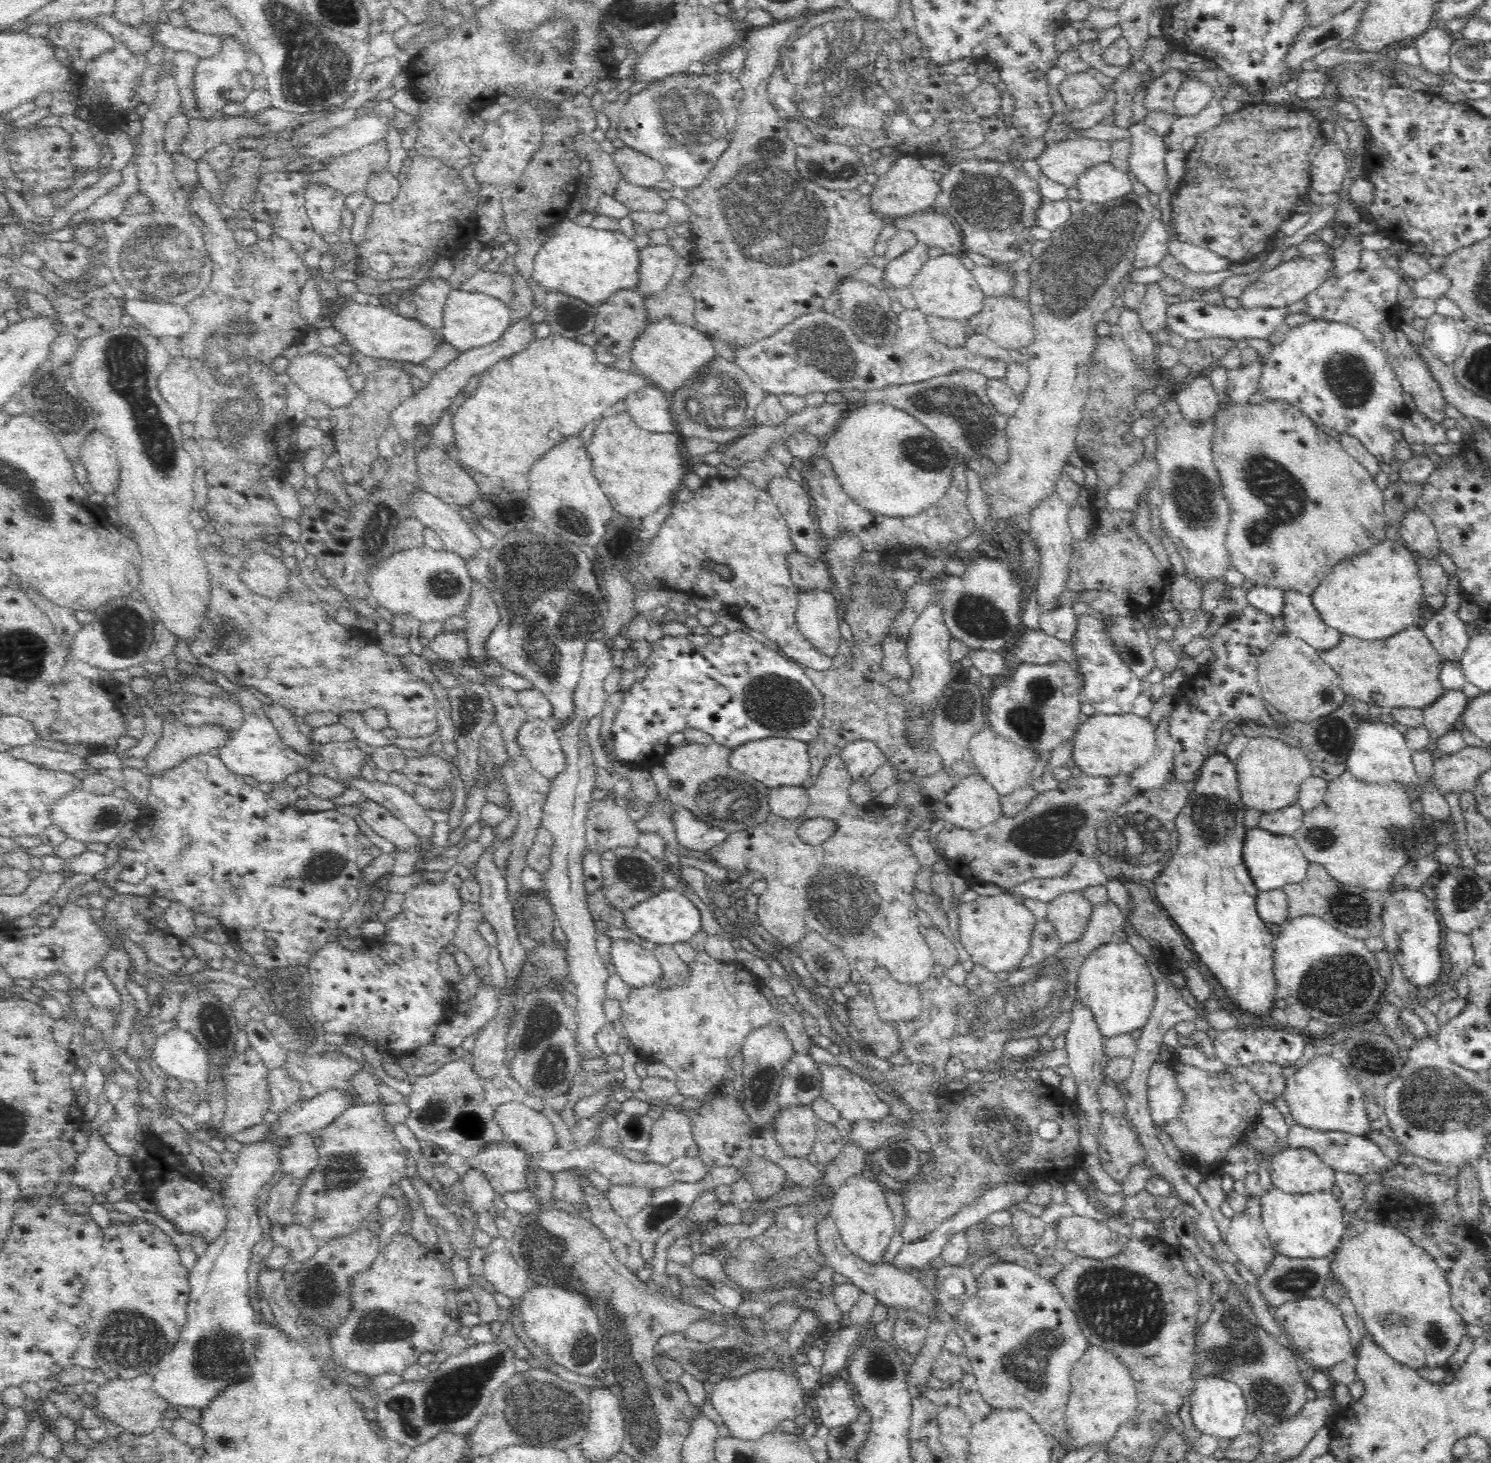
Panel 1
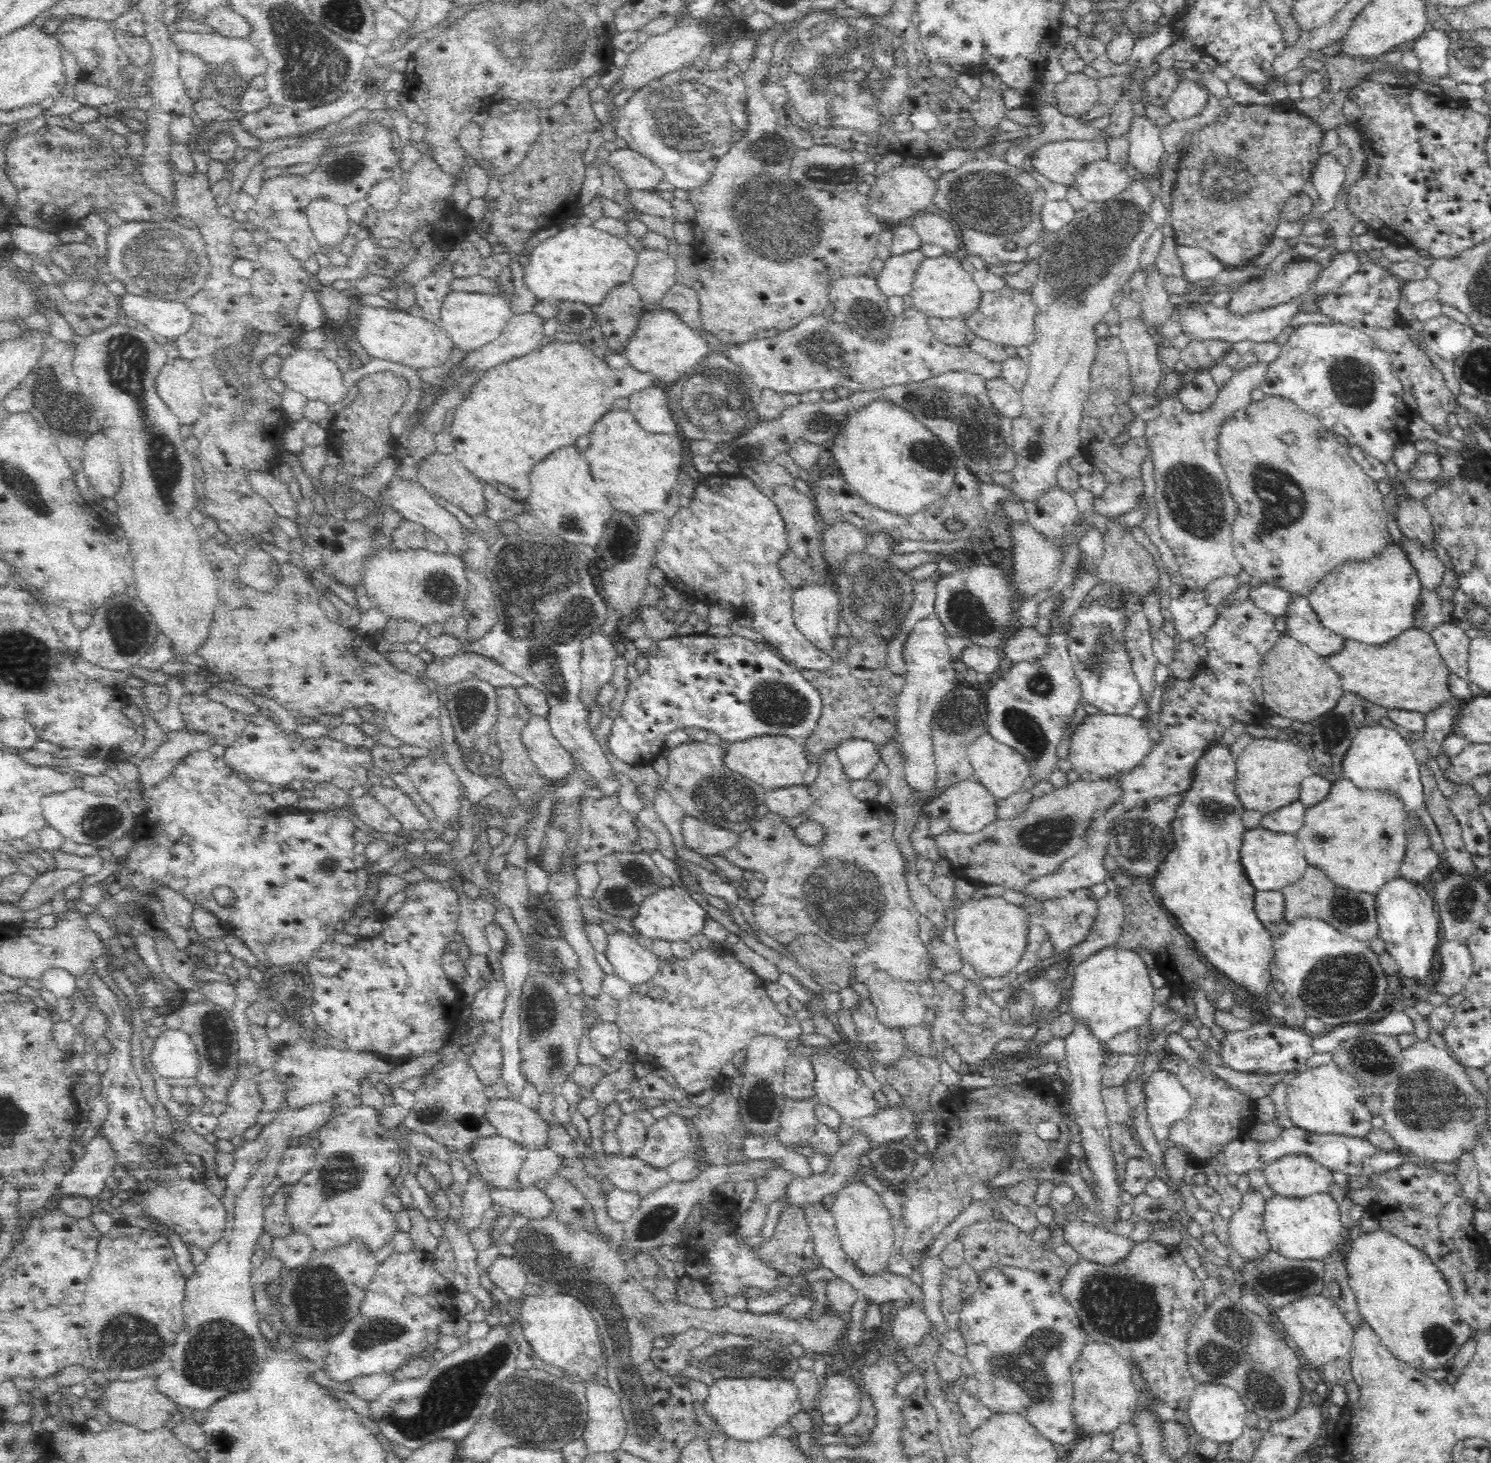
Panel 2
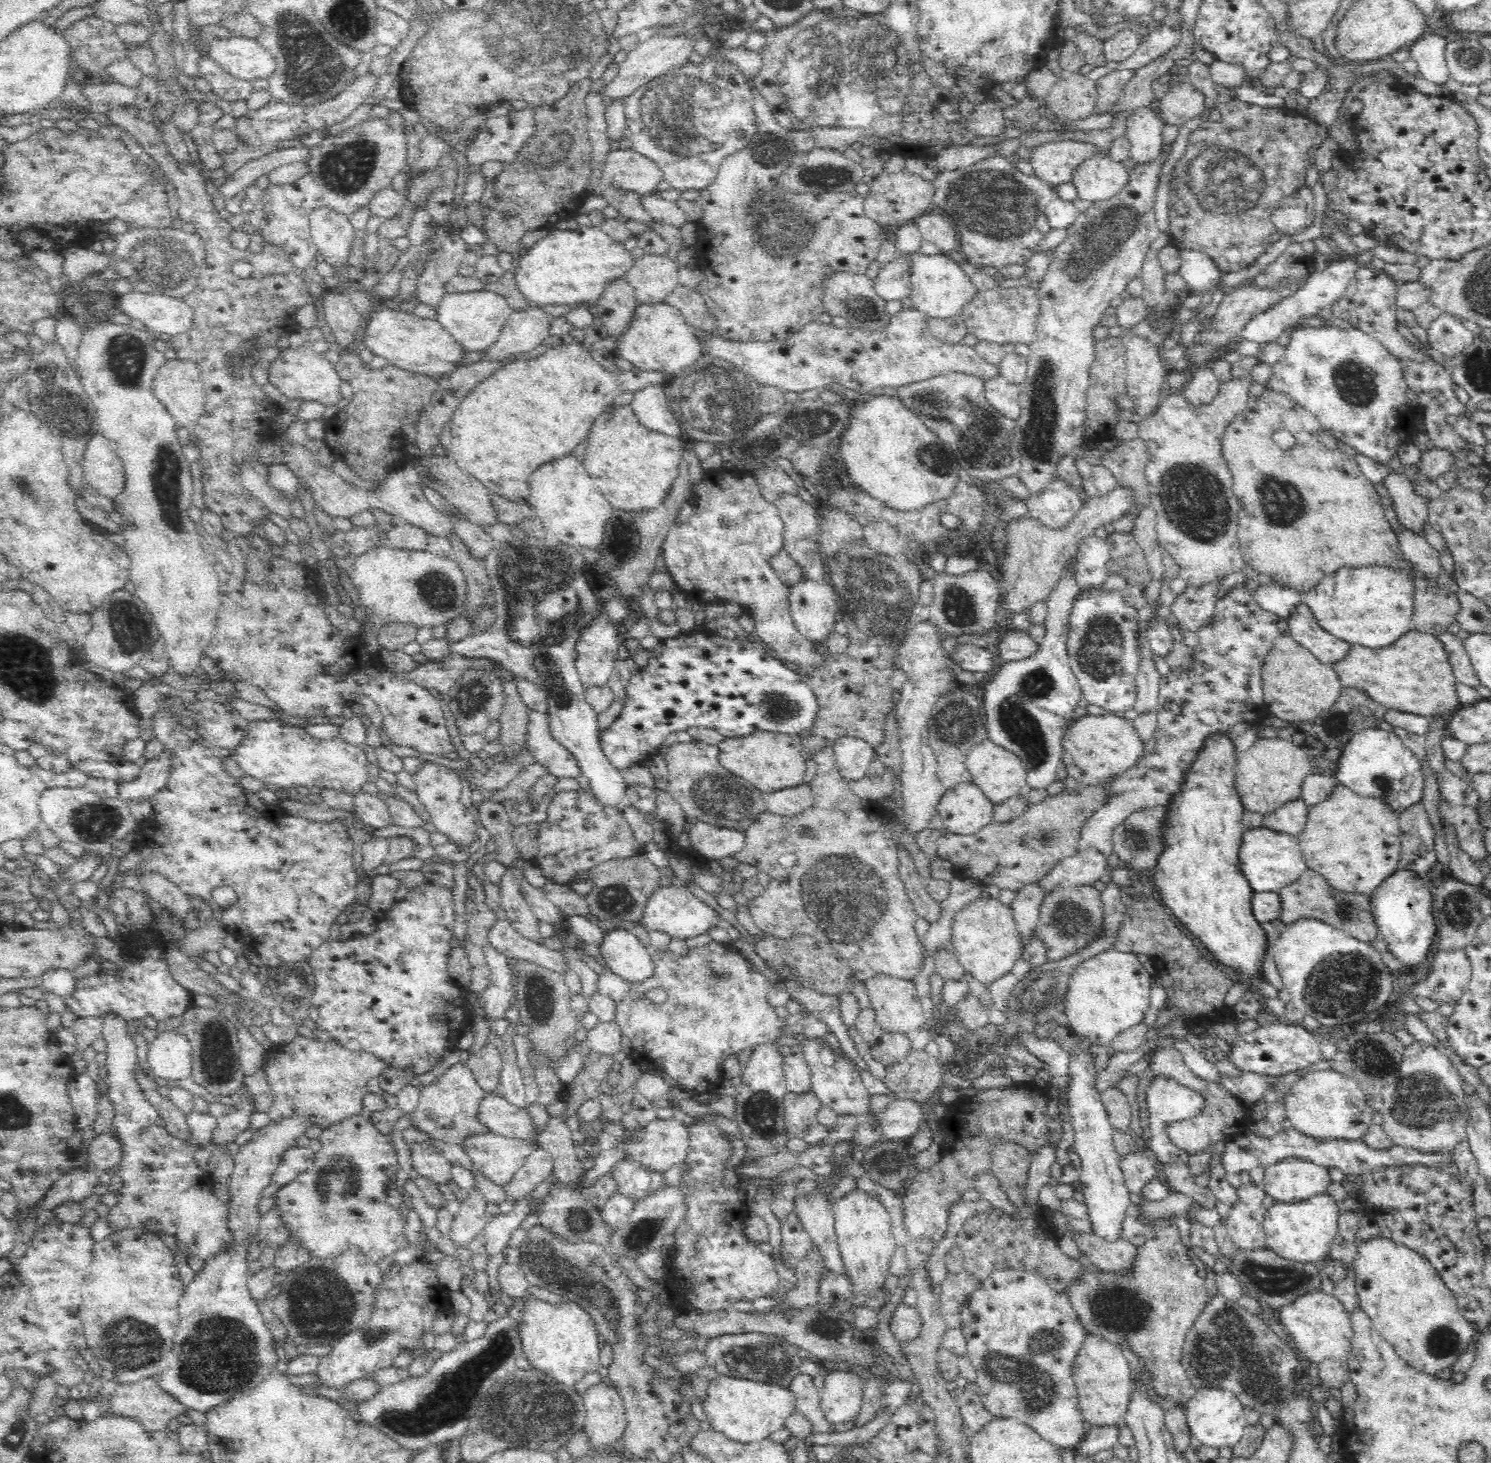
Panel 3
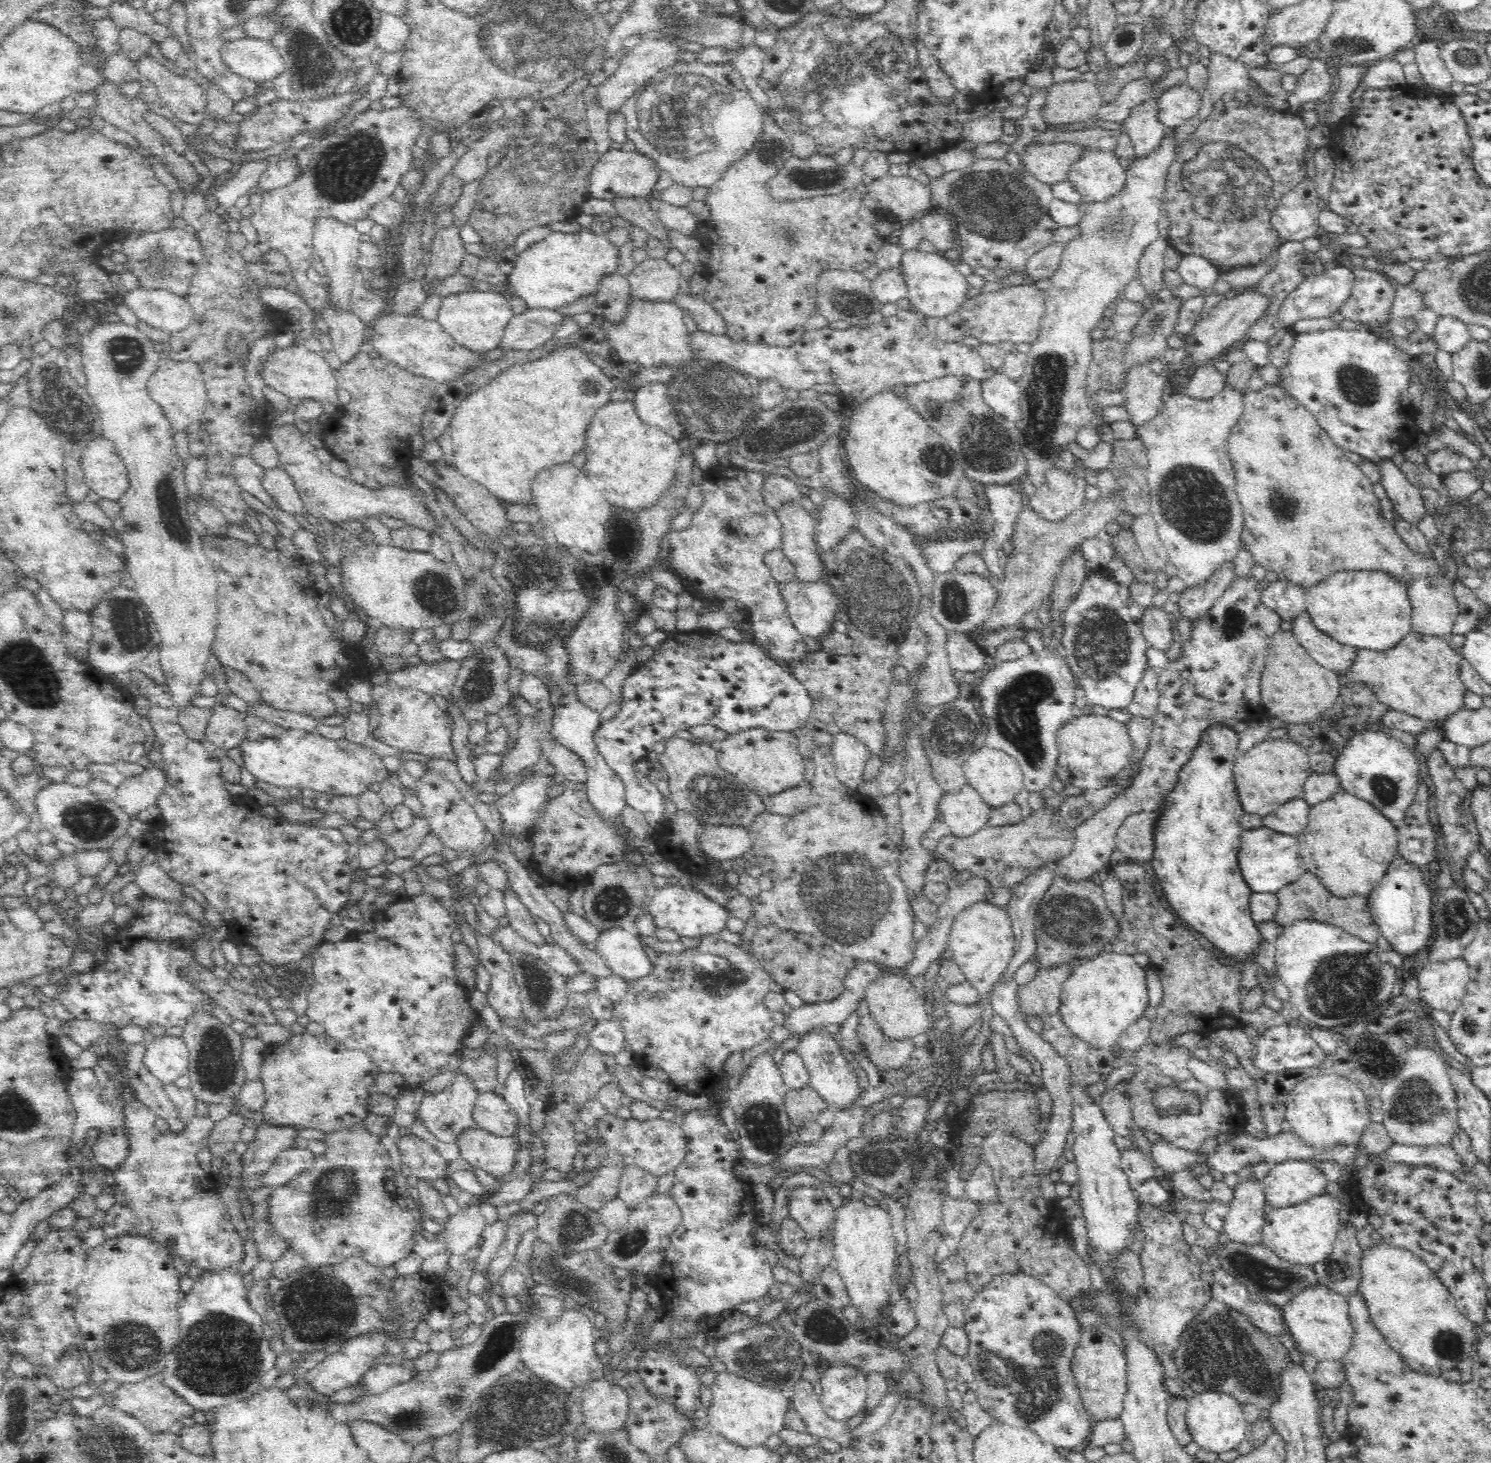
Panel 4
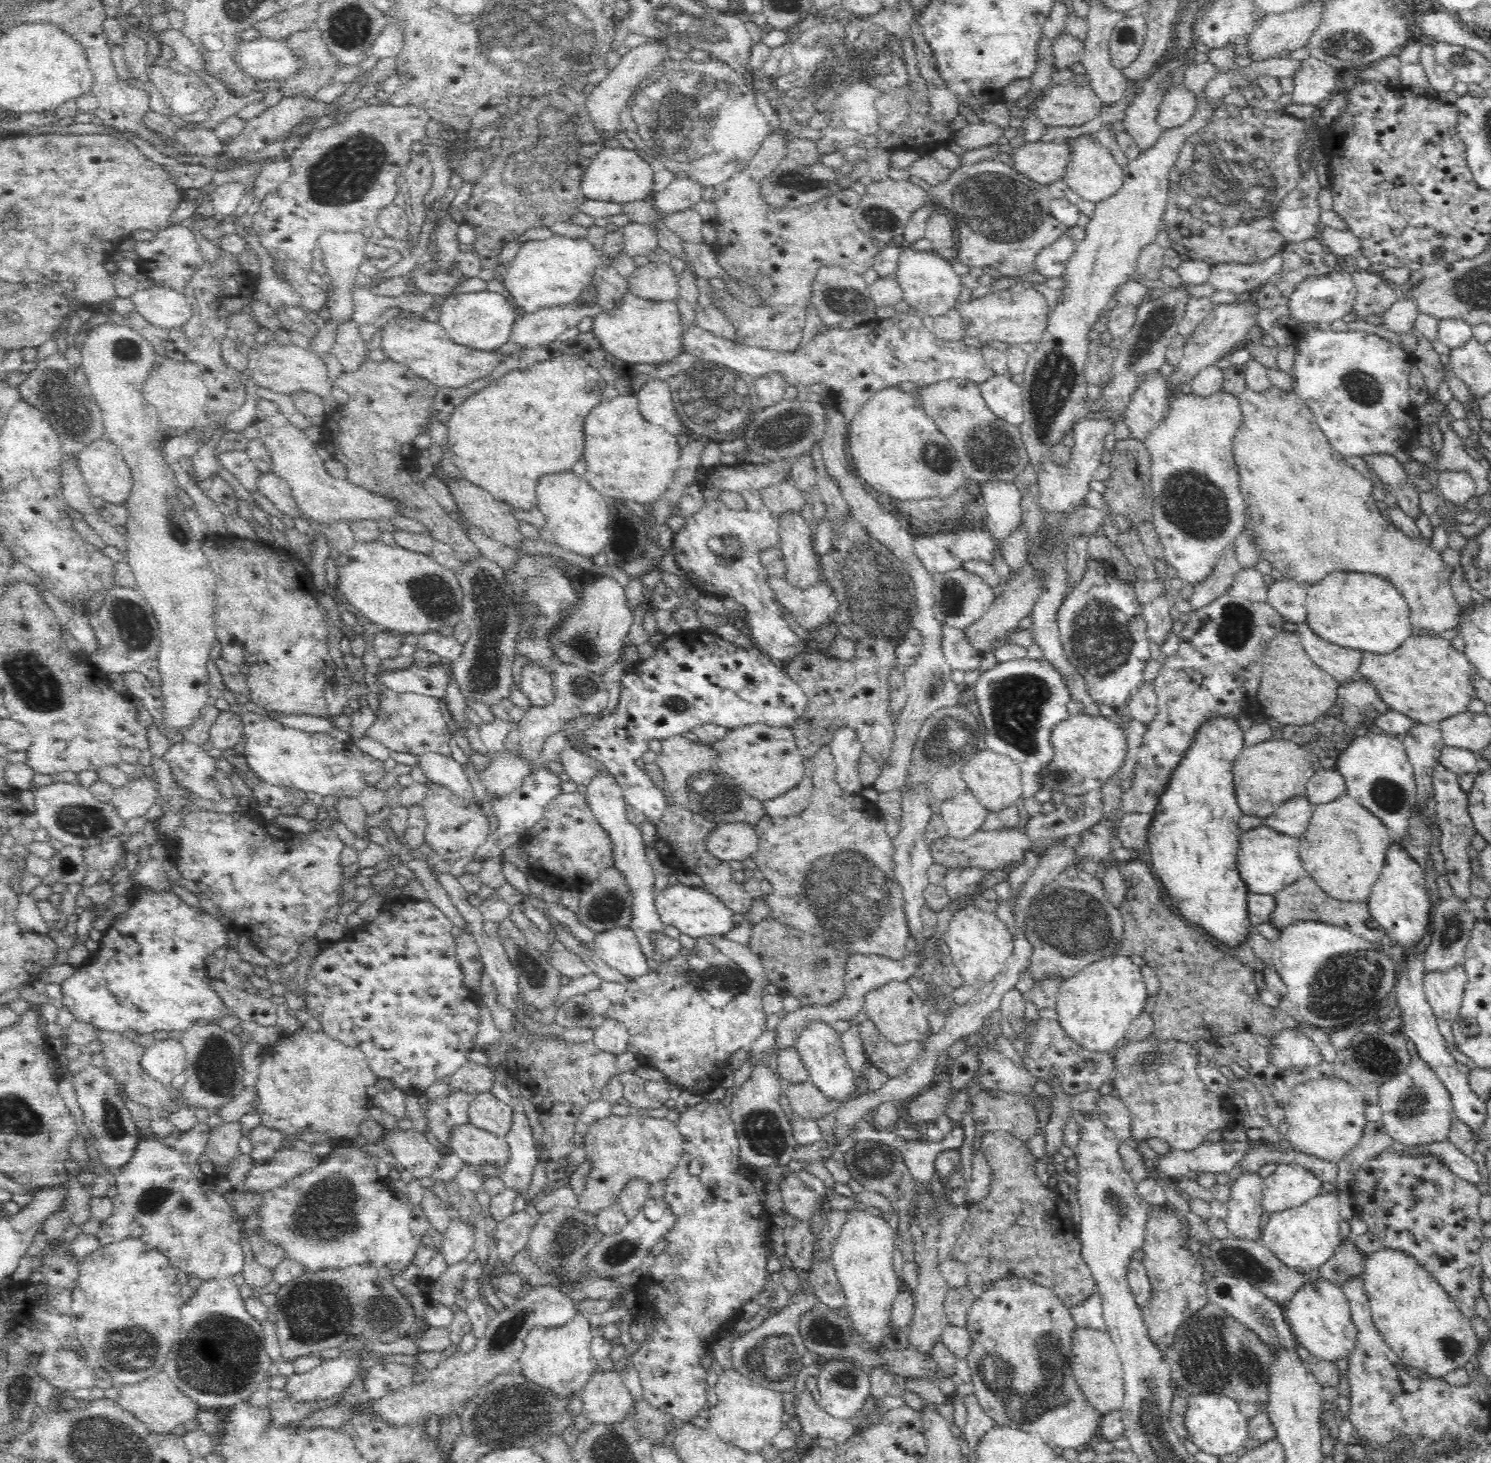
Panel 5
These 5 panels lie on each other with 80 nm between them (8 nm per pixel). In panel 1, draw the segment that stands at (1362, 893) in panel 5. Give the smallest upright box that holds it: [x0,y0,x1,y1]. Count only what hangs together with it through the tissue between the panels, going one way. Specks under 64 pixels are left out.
[1293,770,1463,891]

